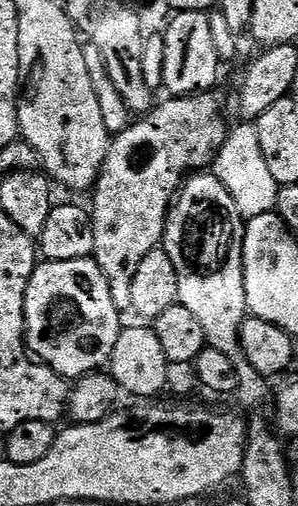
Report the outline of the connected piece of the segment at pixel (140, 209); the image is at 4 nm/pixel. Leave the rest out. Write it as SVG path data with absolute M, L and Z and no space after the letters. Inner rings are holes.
M217 93L183 94L159 101L145 116L131 121L128 127L113 135L110 151L104 160L98 180L92 187L94 206L94 253L92 255L112 288L112 300L119 311L130 310L132 300L132 276L144 261L148 252L159 249L166 231L166 217L170 207L191 172L202 172L213 167L220 148L226 142L228 125L222 119L222 102Z

